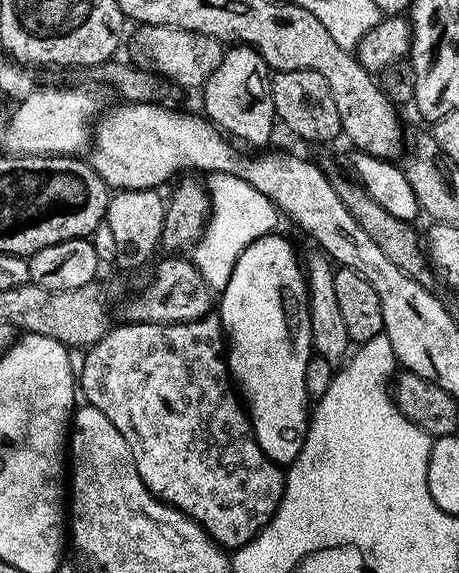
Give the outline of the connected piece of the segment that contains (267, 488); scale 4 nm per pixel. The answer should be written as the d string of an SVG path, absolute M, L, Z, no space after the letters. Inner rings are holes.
M208 313L203 318L194 319L188 323L123 321L120 327L119 324L112 326L111 330L101 337L101 341L97 341L93 346L86 348L84 355L87 356L83 359L83 368L78 368L77 371L77 383L81 388L82 398L84 395L87 398L84 400L90 406L101 409L101 413L105 413L105 417L109 417L109 421L113 421L113 425L117 425L121 437L125 437L125 441L133 453L137 473L143 484L150 489L151 494L165 503L170 503L181 514L188 515L193 522L200 523L207 531L207 536L224 549L244 547L246 543L255 538L262 531L264 525L275 515L275 510L278 509L279 503L283 500L285 471L280 464L267 459L261 445L257 445L248 412L233 386L231 372L227 370L223 322L220 321L218 314Z

